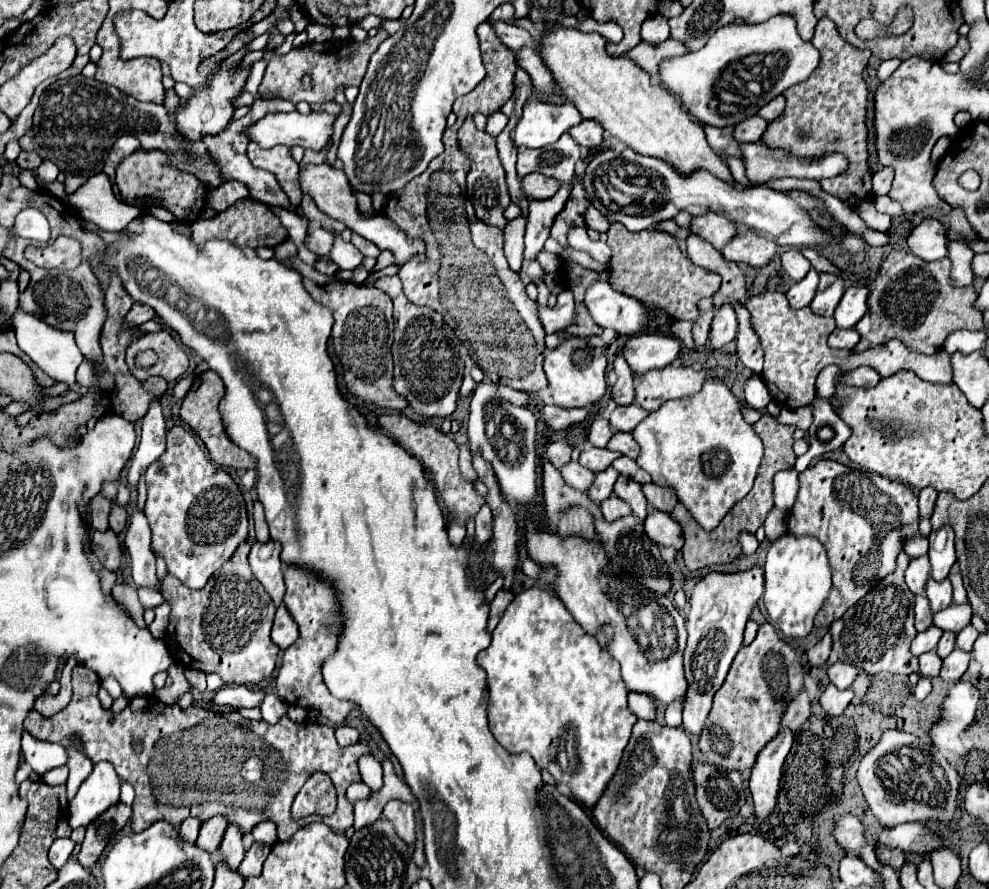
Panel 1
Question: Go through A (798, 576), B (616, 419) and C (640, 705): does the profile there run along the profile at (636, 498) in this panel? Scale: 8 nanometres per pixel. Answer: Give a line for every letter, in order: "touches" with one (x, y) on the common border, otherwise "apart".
A: apart
B: apart
C: apart

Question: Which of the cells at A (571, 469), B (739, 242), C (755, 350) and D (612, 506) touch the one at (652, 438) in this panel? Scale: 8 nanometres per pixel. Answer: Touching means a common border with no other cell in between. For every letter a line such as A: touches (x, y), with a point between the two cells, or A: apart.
A: apart
B: apart
C: apart
D: apart

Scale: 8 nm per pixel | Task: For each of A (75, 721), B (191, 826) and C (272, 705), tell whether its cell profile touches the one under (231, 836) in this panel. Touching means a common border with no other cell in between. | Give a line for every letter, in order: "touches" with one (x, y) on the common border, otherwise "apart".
A: touches (238, 825)
B: apart
C: apart

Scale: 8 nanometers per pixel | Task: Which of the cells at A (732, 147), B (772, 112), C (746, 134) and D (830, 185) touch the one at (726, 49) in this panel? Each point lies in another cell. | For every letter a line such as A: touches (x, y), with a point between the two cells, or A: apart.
A: touches (718, 127)
B: touches (767, 103)
C: touches (745, 119)
D: touches (812, 70)

